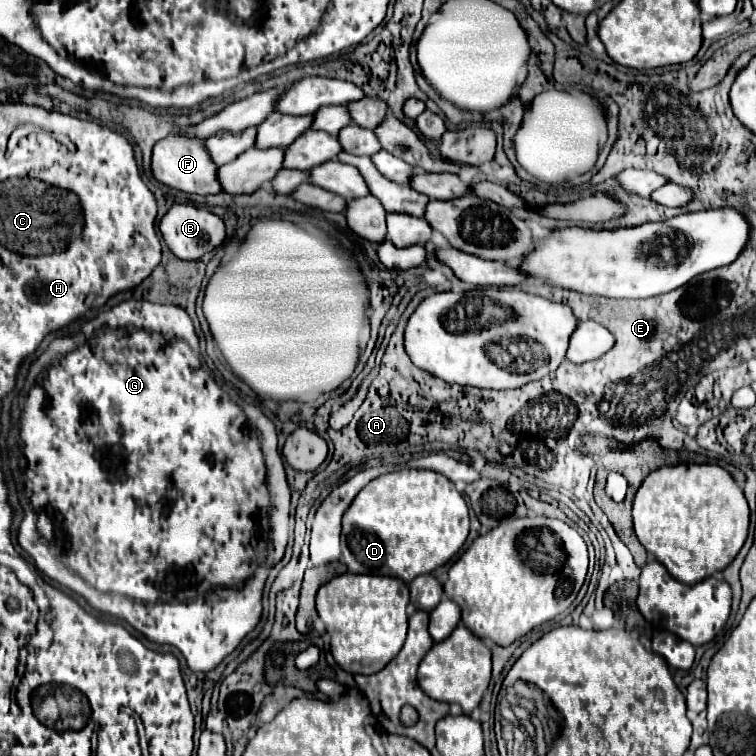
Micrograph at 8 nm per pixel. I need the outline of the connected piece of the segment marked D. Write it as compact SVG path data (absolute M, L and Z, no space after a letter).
M403 469L381 475L361 489L353 499L351 507L343 515L341 551L343 563L351 573L389 575L411 583L417 575L425 575L445 565L453 555L459 553L469 535L469 509L463 495L455 485L441 473L423 469Z

